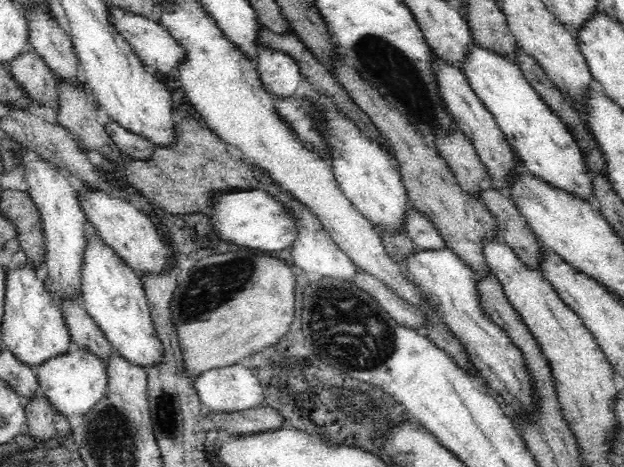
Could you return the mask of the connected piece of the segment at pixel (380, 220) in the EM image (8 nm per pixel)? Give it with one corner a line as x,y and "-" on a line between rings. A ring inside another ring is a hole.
316,94
319,96
318,105
326,108
326,135
331,139
330,159
334,167
334,174
343,190
343,193
351,200
353,206
359,213
371,222
373,230
379,233
381,237
386,237
387,234
407,234
406,231
407,218
410,217
410,199
406,190
406,185
403,183
400,170
395,164
395,160
387,155
385,150
381,150
369,137
365,136
361,130
355,125
353,120
350,120
339,108
336,108
333,101

